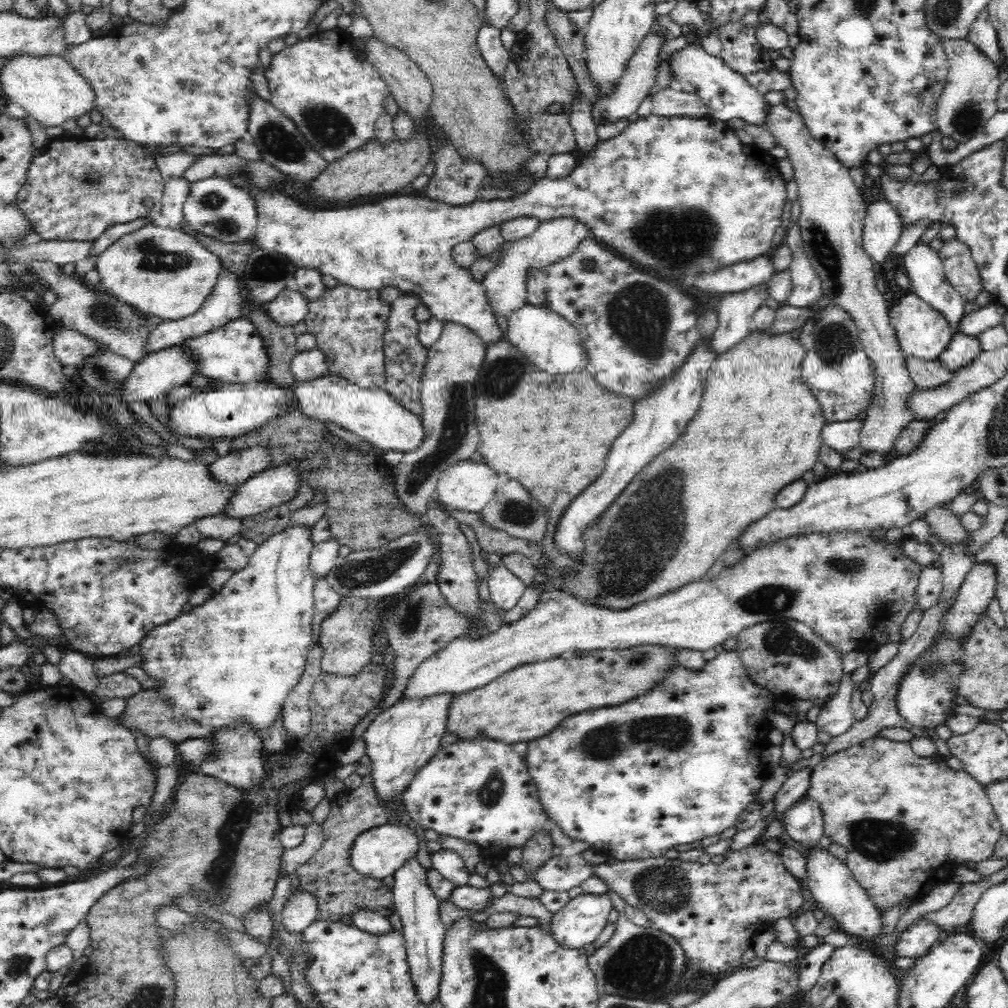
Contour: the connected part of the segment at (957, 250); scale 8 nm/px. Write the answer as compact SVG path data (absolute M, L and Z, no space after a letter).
M954 237L943 244L939 256L948 282L962 295L964 302L974 302L976 294L982 290L982 285L970 247Z

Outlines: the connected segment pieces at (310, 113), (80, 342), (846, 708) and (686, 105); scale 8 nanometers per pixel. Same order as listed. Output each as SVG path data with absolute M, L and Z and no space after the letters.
M342 27L323 30L272 53L270 63L265 68L269 101L295 124L308 146L327 164L349 152L360 150L373 140L375 124L382 114L386 114L386 100L391 95L390 87L380 71L372 65L364 50L356 50L353 39L348 30Z
M62 328L58 332L51 332L54 356L63 366L77 364L96 349L107 349L102 345L90 341L90 339L78 334L78 332Z
M852 673L845 674L840 689L831 702L822 705L816 722L819 730L824 730L830 738L836 738L848 732L850 726L856 722L851 708L851 696L855 688Z
M674 85L653 95L652 113L661 117L704 118L709 116L706 105L694 93L682 92Z

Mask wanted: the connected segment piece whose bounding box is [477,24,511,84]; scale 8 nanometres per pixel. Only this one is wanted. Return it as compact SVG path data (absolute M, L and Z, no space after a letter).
M484 24L477 36L477 47L486 65L496 77L502 79L502 84L504 84L503 72L511 60L511 54L500 39L500 30Z

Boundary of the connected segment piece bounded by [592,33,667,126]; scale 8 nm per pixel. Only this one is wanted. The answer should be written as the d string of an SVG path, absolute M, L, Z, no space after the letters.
M651 33L642 40L640 48L636 50L634 56L630 58L628 62L628 70L626 74L618 80L618 84L612 94L608 98L604 98L601 101L598 101L592 108L592 119L596 126L601 122L616 122L620 118L628 117L633 112L636 112L642 99L650 93L650 89L654 85L657 68L656 61L658 58L658 48L662 42L665 40L662 37L654 37Z

